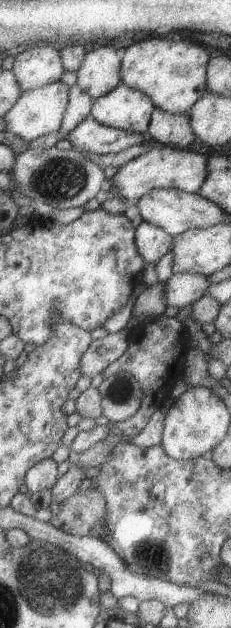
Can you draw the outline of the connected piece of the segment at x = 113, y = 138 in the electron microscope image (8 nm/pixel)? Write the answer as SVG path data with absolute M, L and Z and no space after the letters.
M91 113L66 135L76 150L100 155L118 153L131 145L140 145L145 137L101 124Z

